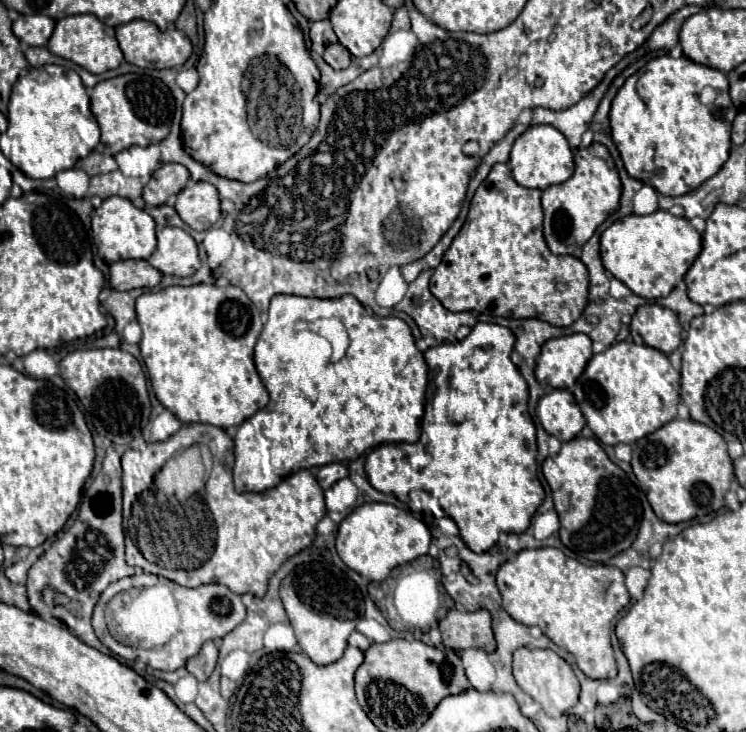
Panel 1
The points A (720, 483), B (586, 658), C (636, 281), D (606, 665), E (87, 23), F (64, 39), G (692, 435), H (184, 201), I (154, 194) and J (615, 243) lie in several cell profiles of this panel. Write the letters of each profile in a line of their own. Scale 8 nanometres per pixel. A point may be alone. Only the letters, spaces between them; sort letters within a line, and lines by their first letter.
A G
B D
C J
E F
H
I

